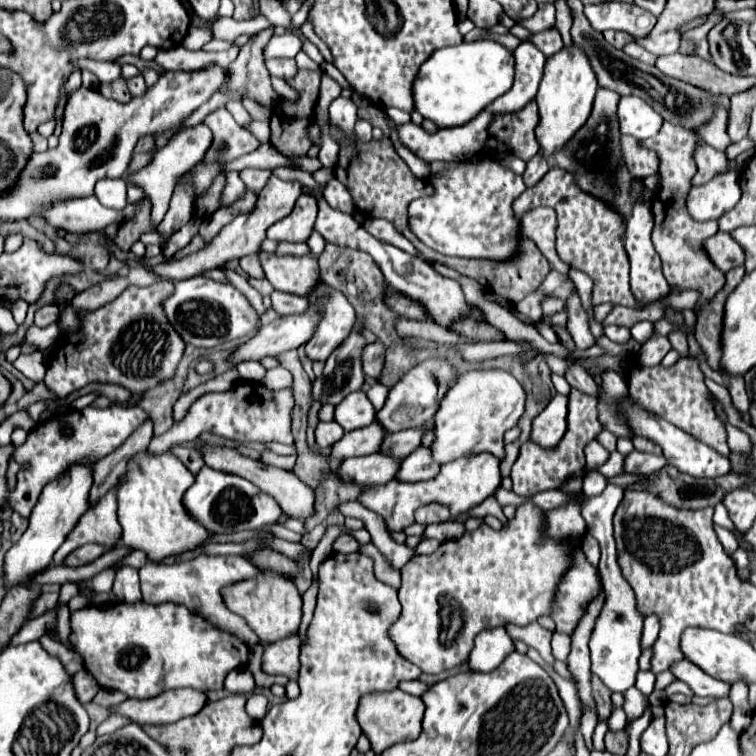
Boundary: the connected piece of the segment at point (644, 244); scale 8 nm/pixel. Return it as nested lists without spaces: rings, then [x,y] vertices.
[[[635,203],[633,215],[627,221],[627,231],[625,231],[625,251],[631,263],[631,293],[633,297],[643,305],[649,307],[651,303],[663,299],[669,295],[669,285],[661,273],[661,263],[659,255],[651,243],[651,209],[645,203]]]

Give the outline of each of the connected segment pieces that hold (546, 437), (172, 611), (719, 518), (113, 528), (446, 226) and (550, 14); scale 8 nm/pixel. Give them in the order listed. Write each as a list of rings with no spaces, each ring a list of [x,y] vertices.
[[[559,393],[549,401],[545,411],[533,419],[531,441],[541,447],[555,447],[563,439],[567,431],[567,403],[569,397]]]
[[[117,603],[113,607],[85,607],[71,613],[71,637],[69,641],[75,645],[75,651],[83,657],[85,669],[97,679],[97,683],[105,689],[121,691],[133,699],[151,699],[163,691],[191,687],[197,691],[223,689],[223,679],[229,671],[247,665],[249,647],[239,637],[221,631],[211,625],[201,615],[191,613],[185,605],[177,603]]]
[[[719,503],[714,508],[713,521],[717,523],[717,525],[721,525],[721,527],[725,527],[725,529],[735,529],[735,525],[731,523],[731,519],[729,519],[729,513],[723,503]]]
[[[115,485],[107,491],[107,495],[99,499],[99,503],[93,509],[89,509],[79,519],[77,527],[71,531],[61,549],[55,553],[53,563],[63,565],[65,557],[71,551],[87,543],[101,543],[105,547],[113,547],[119,541],[121,541],[121,527],[117,521],[117,485]]]
[[[481,155],[477,161],[433,173],[429,183],[435,193],[409,205],[409,227],[427,247],[449,257],[491,261],[511,261],[519,253],[521,229],[511,205],[527,189],[521,175]]]
[[[539,5],[537,15],[531,19],[516,19],[517,24],[523,25],[531,33],[541,33],[555,27],[555,7],[553,5]]]

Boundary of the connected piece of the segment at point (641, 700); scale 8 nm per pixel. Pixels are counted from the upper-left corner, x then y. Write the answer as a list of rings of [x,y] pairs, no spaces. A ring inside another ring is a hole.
[[[635,687],[625,691],[625,705],[623,705],[623,709],[627,713],[627,719],[641,717],[647,705],[649,705],[649,699],[641,691],[637,691]]]

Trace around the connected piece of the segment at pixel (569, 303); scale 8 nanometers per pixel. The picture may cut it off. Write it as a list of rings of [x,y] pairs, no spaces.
[[[573,291],[571,297],[567,297],[565,311],[567,311],[567,331],[571,333],[577,349],[593,347],[595,345],[595,337],[589,331],[589,315],[583,309],[577,291]]]

